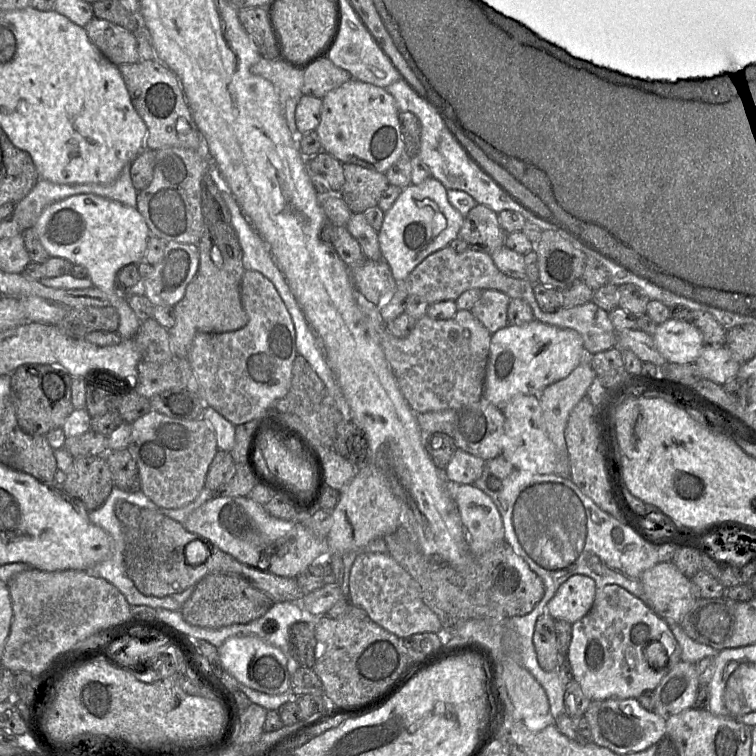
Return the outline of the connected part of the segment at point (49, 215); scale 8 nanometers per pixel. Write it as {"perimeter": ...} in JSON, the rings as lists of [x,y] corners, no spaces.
{"perimeter":[[[94,194],[72,195],[46,207],[33,229],[50,257],[64,258],[86,268],[88,279],[106,294],[109,306],[118,313],[118,334],[122,339],[134,338],[140,320],[128,303],[127,291],[117,285],[117,273],[128,264],[139,264],[145,256],[151,234],[137,208]]]}

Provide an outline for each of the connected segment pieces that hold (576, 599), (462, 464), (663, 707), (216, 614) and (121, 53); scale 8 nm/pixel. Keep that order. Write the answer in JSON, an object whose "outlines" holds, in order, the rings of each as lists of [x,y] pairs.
{"outlines":[[[[582,574],[569,577],[546,605],[546,611],[555,620],[570,624],[582,619],[592,608],[597,587],[595,581]]],[[[457,449],[444,469],[448,481],[473,484],[484,471],[486,461],[462,449]]],[[[681,660],[660,681],[655,694],[654,713],[665,720],[695,705],[699,689],[696,663]]],[[[209,574],[195,586],[189,599],[181,607],[184,620],[194,626],[221,628],[246,624],[256,620],[270,609],[274,601],[244,579],[227,574]]],[[[96,18],[89,21],[83,28],[95,47],[117,67],[139,62],[134,33],[107,20]]]]}

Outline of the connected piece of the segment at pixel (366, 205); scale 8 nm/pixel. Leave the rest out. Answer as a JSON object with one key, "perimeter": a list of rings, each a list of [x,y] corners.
{"perimeter":[[[343,164],[344,184],[341,197],[352,213],[365,213],[378,205],[389,182],[385,173],[359,166]]]}

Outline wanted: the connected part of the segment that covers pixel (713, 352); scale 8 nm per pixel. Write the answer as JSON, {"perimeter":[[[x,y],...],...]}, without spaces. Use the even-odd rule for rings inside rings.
{"perimeter":[[[704,345],[695,361],[702,378],[709,379],[720,385],[736,378],[741,363],[739,363],[724,346]]]}

